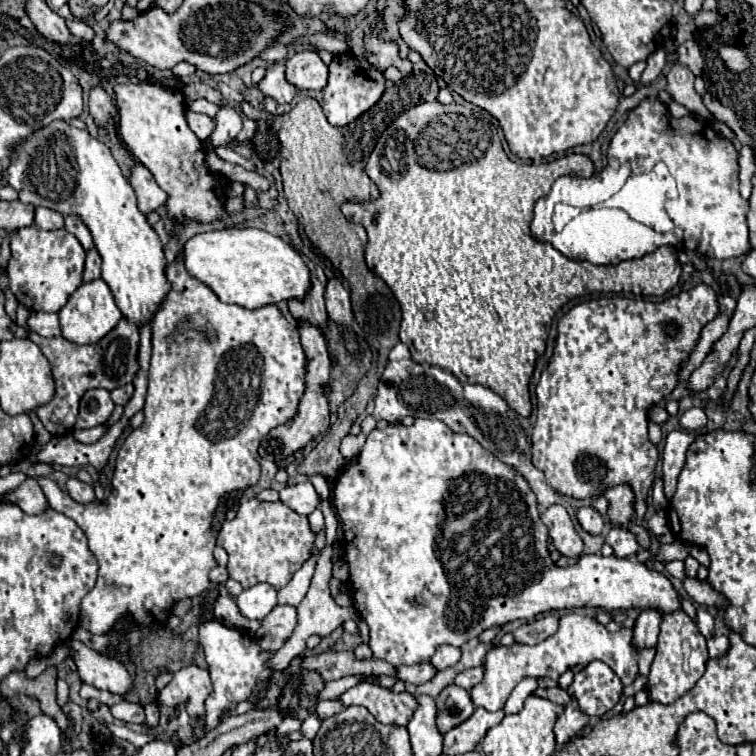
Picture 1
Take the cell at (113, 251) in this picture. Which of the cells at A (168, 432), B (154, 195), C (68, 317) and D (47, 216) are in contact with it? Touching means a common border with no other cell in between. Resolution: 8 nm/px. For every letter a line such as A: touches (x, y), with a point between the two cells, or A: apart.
A: touches (165, 294)
B: touches (136, 198)
C: touches (113, 295)
D: touches (51, 209)

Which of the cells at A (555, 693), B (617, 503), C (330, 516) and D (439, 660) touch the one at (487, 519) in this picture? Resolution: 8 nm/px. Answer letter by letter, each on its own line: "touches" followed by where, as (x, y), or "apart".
A: apart
B: apart
C: touches (337, 518)
D: touches (442, 645)

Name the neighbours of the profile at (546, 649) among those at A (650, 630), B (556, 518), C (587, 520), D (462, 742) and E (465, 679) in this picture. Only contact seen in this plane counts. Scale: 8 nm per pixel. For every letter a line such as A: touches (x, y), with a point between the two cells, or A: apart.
A: touches (633, 644)
B: apart
C: apart
D: touches (488, 709)
E: touches (481, 678)

